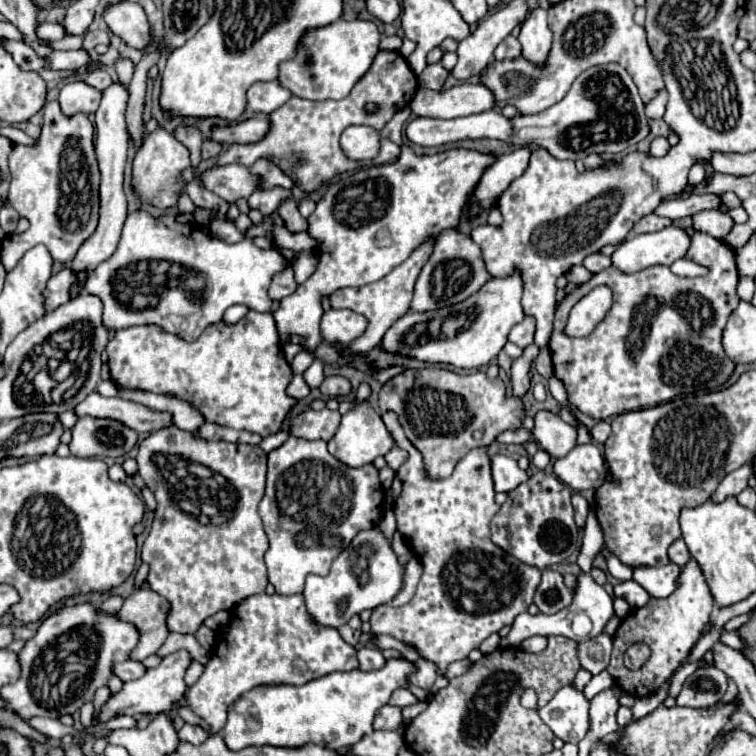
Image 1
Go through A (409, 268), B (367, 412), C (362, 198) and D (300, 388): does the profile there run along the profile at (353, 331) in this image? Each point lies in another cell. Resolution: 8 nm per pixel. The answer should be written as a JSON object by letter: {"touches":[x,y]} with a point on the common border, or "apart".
{"A":{"touches":[358,313]},"B":"apart","C":{"touches":[320,328]},"D":"apart"}

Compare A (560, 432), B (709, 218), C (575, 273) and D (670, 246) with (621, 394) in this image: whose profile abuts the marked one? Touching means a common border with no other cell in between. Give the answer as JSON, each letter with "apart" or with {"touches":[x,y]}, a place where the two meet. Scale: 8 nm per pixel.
{"A":"apart","B":{"touches":[710,234]},"C":{"touches":[585,281]},"D":{"touches":[631,273]}}

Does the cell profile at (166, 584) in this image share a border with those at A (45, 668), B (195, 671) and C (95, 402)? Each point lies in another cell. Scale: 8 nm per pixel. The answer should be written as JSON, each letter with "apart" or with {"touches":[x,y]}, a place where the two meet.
{"A":"apart","B":"apart","C":{"touches":[161,429]}}

